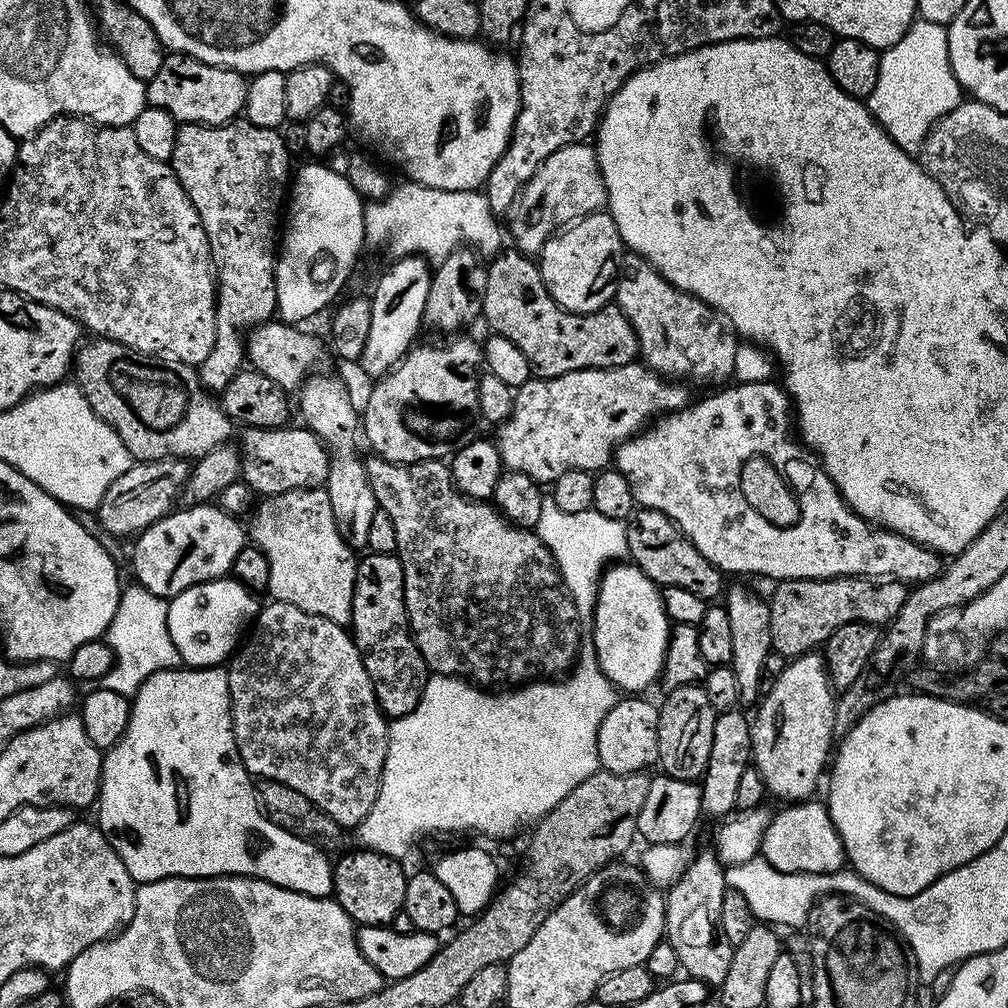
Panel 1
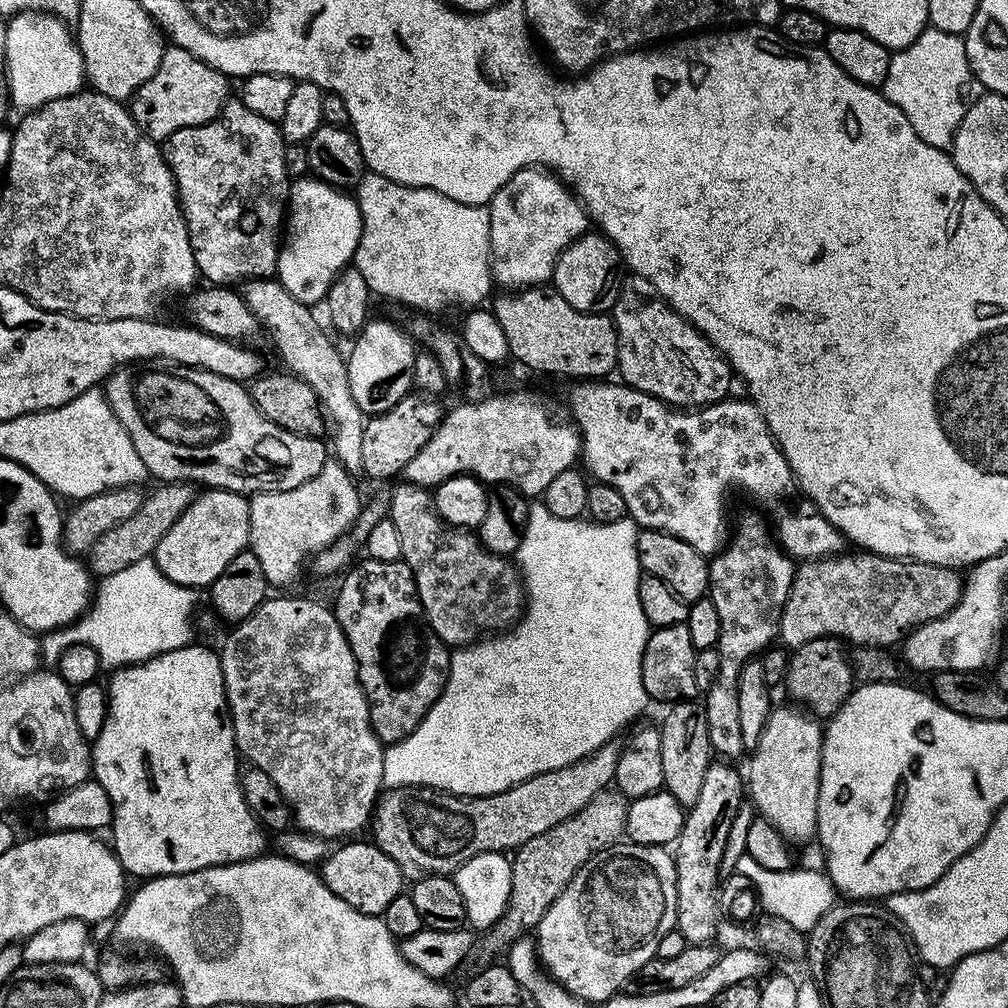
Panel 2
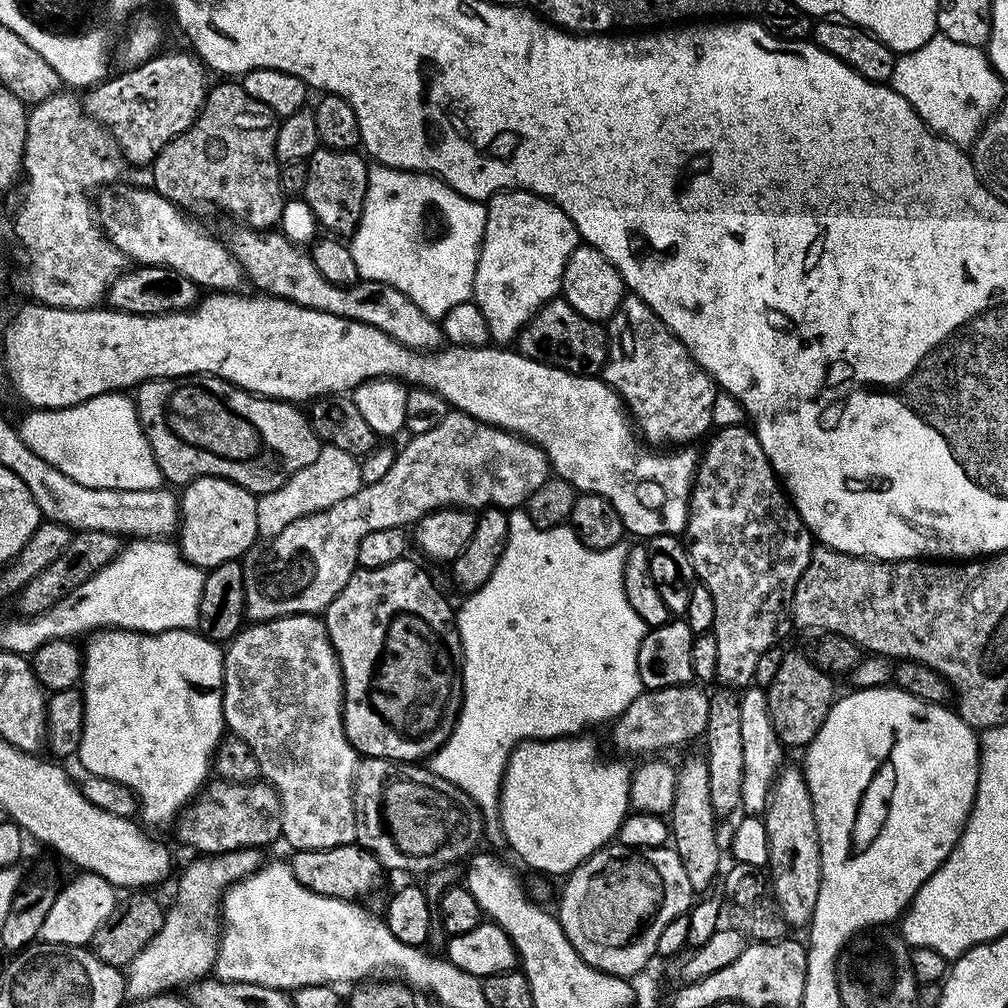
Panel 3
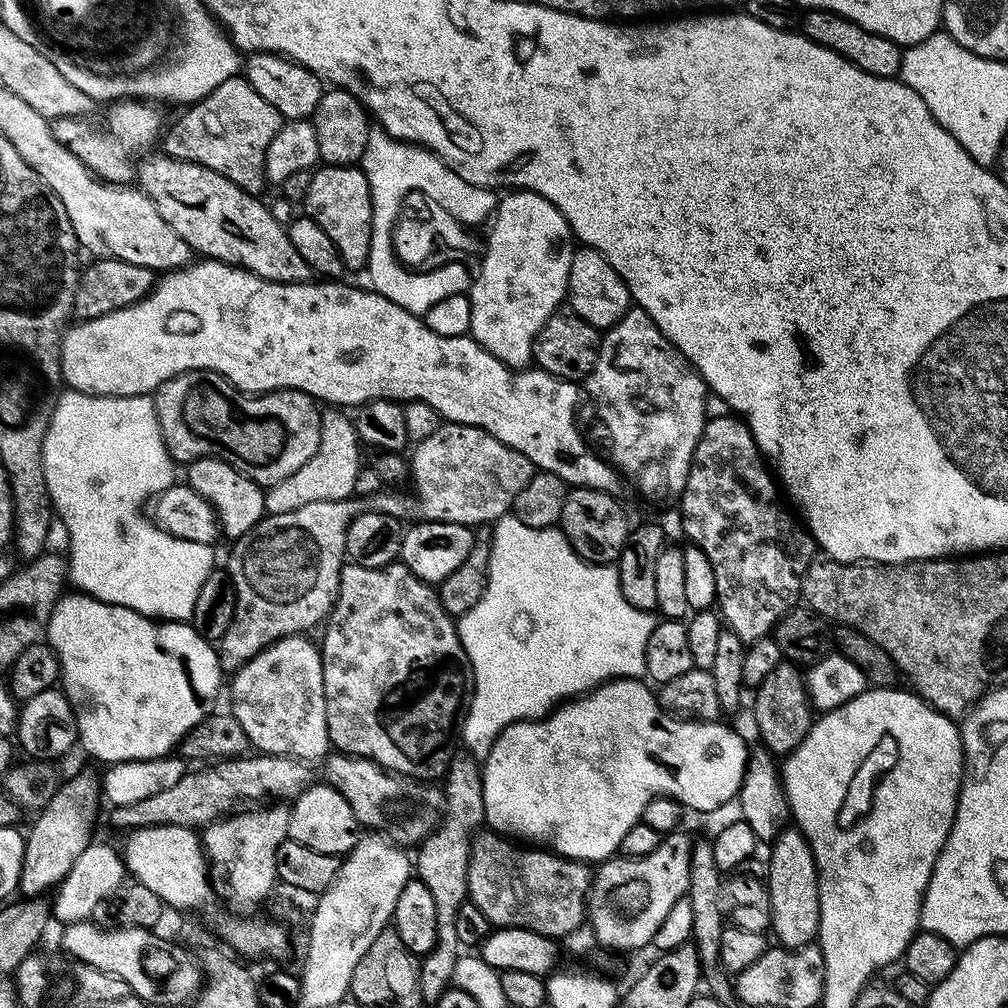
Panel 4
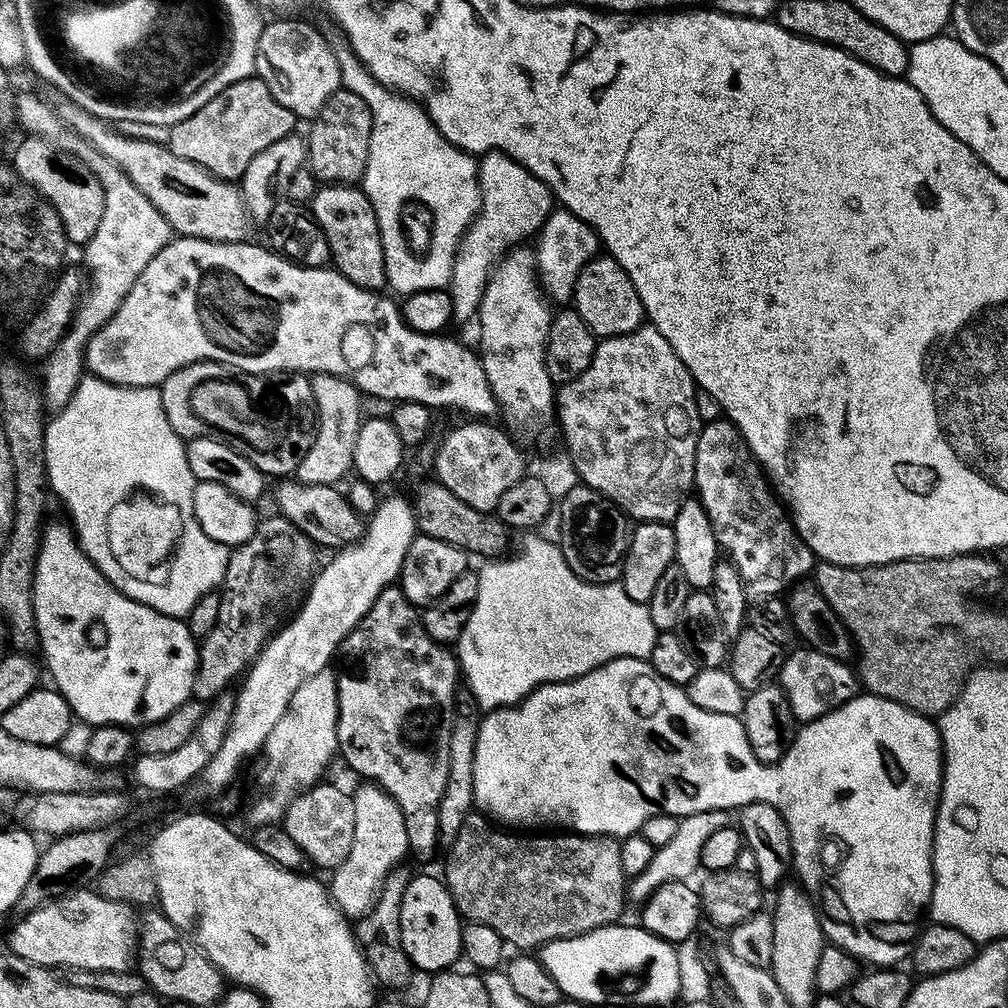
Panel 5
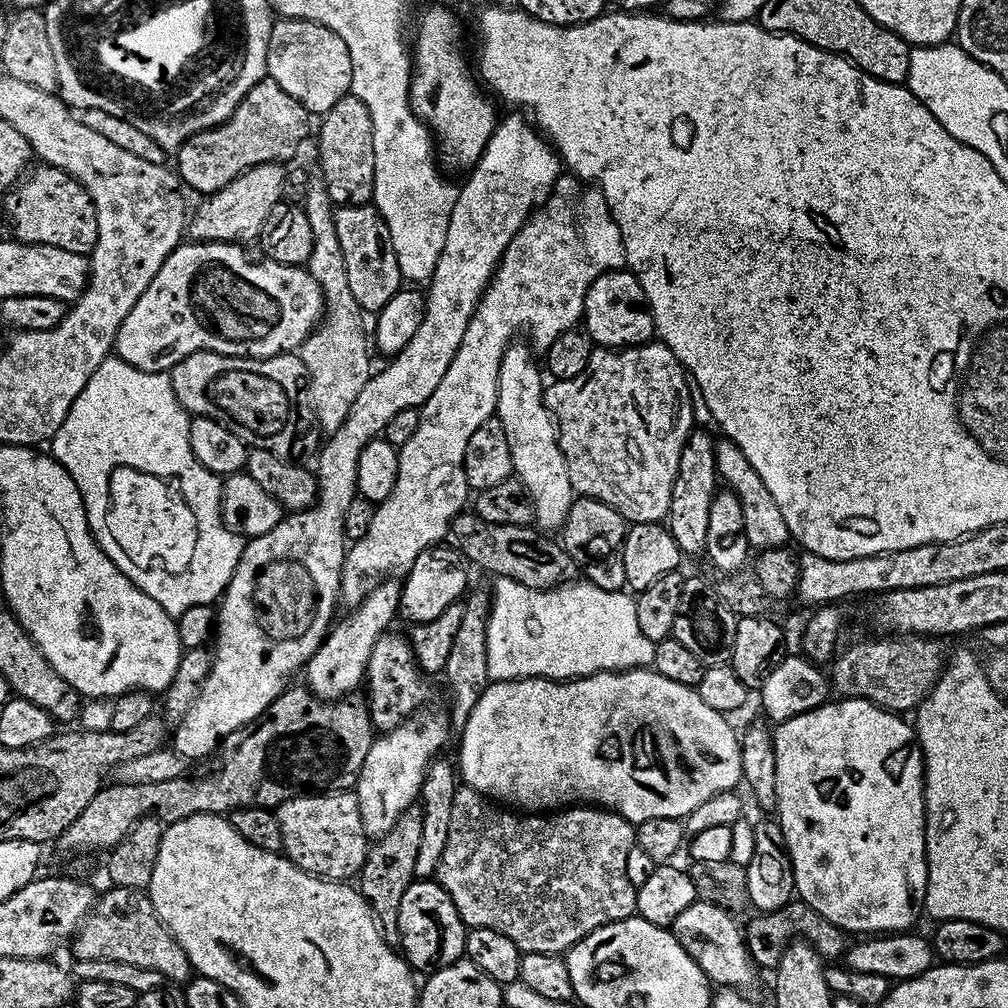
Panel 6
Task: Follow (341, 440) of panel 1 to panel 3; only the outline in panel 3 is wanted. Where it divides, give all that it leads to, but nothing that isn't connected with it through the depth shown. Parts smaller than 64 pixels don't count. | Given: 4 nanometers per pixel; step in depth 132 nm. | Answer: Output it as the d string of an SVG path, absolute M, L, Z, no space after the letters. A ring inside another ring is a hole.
M108 186L98 196L98 223L104 229L108 241L114 245L129 261L140 266L163 264L170 270L178 270L178 274L186 274L186 278L193 280L202 290L208 292L234 292L245 283L246 277L242 266L229 251L223 239L215 240L210 233L191 224L185 213L166 198L162 198L151 187L120 188Z

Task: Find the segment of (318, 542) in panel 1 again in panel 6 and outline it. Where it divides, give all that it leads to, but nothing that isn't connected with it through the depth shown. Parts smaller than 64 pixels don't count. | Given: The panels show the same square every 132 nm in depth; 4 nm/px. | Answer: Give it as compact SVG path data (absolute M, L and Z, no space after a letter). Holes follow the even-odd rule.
M318 176L309 179L302 207L314 235L314 247L306 270L318 282L323 292L325 314L321 323L300 345L298 355L306 366L308 393L312 399L312 409L316 415L317 425L321 433L331 434L347 420L355 398L371 379L374 373L373 353L370 351L369 337L367 340L364 330L364 319L366 319L364 311L355 301L347 281L342 246L339 245L338 234L335 233L334 205L326 192L323 180Z

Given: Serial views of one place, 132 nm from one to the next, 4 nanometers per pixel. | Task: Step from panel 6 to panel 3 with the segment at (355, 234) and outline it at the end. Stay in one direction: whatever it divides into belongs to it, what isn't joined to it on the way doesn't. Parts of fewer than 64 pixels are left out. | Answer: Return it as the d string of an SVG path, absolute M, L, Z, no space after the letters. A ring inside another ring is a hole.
M321 146L306 163L308 173L302 199L310 206L317 225L337 238L351 237L360 221L366 198L369 161L356 150L347 152Z

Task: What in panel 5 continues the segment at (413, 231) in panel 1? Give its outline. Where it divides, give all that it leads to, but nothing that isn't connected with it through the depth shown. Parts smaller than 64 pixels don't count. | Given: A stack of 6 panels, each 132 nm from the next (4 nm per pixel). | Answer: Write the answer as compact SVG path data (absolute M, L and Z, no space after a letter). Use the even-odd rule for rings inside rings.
M347 43L335 45L336 57L340 63L340 83L346 90L358 94L366 106L370 106L372 115L372 133L370 134L370 158L366 162L362 187L370 198L370 206L374 206L374 214L378 214L378 230L382 234L382 250L386 254L387 287L393 293L407 294L418 290L434 290L448 288L451 270L455 262L456 248L472 221L480 211L480 190L478 160L471 152L464 152L450 143L434 126L428 111L421 104L393 92L391 88L382 86L368 72ZM408 196L416 196L416 200L424 200L432 212L436 212L436 240L432 240L432 252L424 256L424 260L416 260L416 256L408 256L408 248L404 248L404 240L400 240L400 228L396 228L396 208L408 200Z

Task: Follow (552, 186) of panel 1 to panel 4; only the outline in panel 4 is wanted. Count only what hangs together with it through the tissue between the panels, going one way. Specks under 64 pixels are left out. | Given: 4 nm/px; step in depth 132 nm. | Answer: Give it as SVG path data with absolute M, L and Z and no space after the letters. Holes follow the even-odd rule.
M512 190L499 197L495 213L490 220L491 224L492 229L488 232L488 245L484 248L484 261L480 264L480 273L477 276L475 273L470 291L467 293L472 307L470 335L506 367L524 370L533 363L532 347L538 330L542 330L545 322L565 303L570 259L568 243L573 243L574 240L572 228L558 210L558 206L542 198L542 194L523 190Z

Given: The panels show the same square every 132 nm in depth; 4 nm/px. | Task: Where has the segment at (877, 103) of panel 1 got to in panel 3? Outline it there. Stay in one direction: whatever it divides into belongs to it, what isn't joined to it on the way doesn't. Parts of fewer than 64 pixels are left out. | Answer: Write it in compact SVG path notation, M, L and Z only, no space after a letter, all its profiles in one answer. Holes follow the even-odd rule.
M939 34L932 36L926 46L897 55L890 86L914 106L922 122L936 135L961 146L976 143L981 128L1006 96L1005 81L992 69L984 48L962 46L962 42Z

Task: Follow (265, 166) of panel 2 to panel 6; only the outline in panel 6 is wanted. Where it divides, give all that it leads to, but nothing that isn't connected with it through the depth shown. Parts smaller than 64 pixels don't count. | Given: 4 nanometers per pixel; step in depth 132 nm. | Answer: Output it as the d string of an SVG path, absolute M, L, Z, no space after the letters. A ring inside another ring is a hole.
M265 78L238 102L238 110L218 126L194 134L174 153L175 171L189 189L200 194L222 190L234 178L259 164L284 164L304 144L310 113L298 98L290 98L278 82Z

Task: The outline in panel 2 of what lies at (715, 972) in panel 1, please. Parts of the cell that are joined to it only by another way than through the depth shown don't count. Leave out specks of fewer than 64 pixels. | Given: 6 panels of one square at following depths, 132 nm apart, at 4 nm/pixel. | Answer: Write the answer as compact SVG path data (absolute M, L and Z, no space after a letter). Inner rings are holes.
M713 761L706 770L705 780L701 785L701 793L695 806L687 809L684 825L680 831L680 838L674 845L674 859L676 861L676 926L675 931L682 934L685 945L698 944L708 946L713 943L716 936L716 919L721 919L720 897L718 885L722 877L719 872L719 863L726 847L726 838L729 837L730 826L734 817L746 798L743 777L734 772L729 763Z

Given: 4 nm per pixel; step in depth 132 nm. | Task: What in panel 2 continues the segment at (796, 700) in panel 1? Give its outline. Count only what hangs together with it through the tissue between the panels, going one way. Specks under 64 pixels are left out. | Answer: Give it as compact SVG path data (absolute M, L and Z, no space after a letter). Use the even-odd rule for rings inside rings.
M773 707L766 722L766 730L762 730L762 738L758 738L754 751L747 757L746 796L762 819L770 822L770 826L774 826L774 830L778 830L778 834L782 834L789 845L796 846L808 844L811 840L813 843L817 839L824 733L819 719L799 707L791 707Z

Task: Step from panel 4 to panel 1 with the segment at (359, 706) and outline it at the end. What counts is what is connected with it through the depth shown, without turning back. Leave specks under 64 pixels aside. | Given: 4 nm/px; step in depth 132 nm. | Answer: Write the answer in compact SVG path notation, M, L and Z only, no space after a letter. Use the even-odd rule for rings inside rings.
M374 552L359 557L350 631L366 666L366 674L370 674L380 711L388 718L410 714L422 698L430 673L412 636L412 629L408 627L404 575L399 556Z

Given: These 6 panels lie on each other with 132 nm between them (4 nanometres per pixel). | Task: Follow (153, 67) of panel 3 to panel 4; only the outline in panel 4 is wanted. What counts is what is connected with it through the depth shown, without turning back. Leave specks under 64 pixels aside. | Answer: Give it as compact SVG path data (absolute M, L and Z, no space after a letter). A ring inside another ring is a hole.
M123 98L109 103L107 108L108 117L104 124L108 127L108 132L87 124L87 119L63 116L51 121L52 133L54 138L58 138L58 142L66 146L70 154L77 156L99 180L128 186L133 183L137 169L134 160L132 164L132 151L147 153L151 149L148 147L155 140L157 143L161 139L162 129L165 127L164 116L156 109L159 107L155 103L139 98Z

